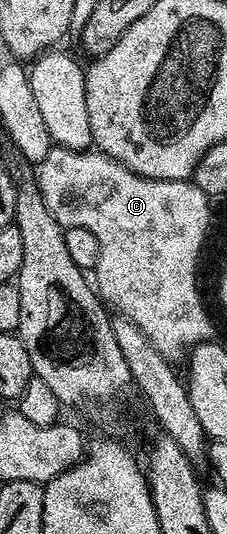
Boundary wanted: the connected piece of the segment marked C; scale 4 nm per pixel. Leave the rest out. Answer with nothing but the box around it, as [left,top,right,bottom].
[36,146,211,362]

